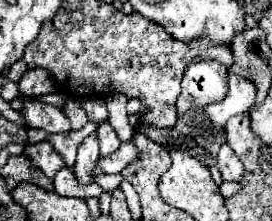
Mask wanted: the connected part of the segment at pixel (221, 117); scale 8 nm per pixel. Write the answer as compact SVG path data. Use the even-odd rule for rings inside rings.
M230 74L230 88L226 98L222 102L208 104L206 114L210 116L216 128L222 128L230 116L248 112L254 106L254 98L256 98L256 86L252 84L252 80Z

